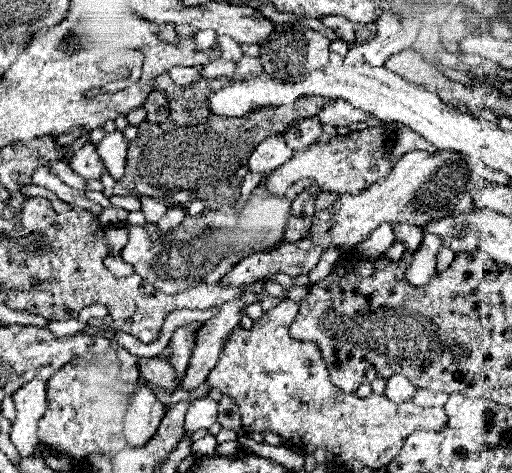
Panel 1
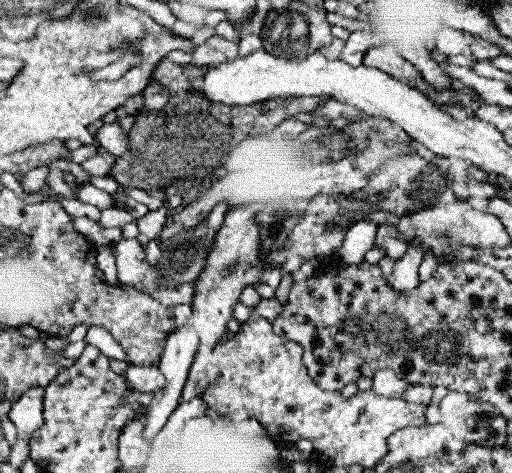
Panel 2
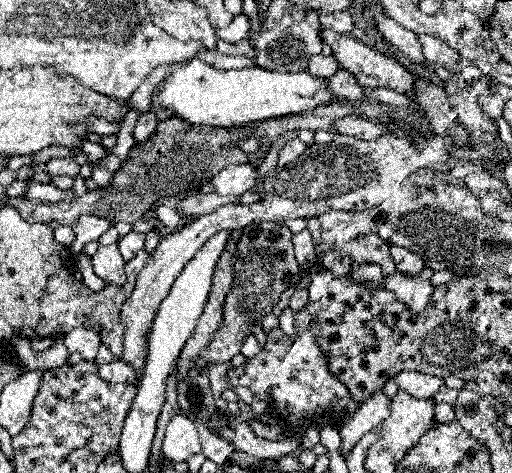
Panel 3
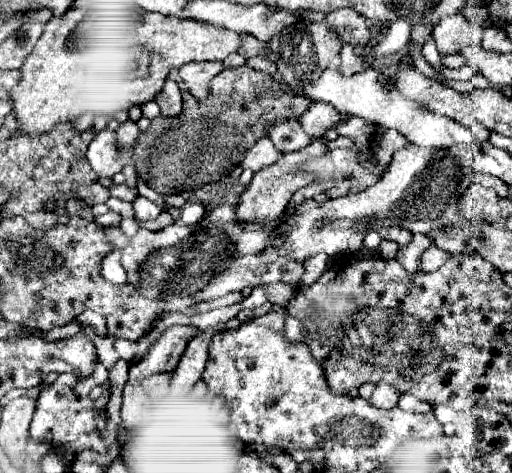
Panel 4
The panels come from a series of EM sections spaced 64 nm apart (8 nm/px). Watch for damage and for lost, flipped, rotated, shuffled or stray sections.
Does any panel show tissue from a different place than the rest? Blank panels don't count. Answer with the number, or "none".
none

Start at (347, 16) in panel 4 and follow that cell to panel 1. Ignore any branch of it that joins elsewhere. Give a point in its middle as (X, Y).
(346, 30)

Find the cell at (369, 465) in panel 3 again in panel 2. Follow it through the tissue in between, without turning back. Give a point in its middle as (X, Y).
(255, 375)

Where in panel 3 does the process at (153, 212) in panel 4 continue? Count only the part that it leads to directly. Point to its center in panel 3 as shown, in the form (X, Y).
(133, 243)

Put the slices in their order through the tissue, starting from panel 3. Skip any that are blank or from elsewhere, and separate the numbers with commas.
3, 2, 1, 4

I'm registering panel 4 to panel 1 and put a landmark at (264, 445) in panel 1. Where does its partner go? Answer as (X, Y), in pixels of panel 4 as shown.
(254, 451)

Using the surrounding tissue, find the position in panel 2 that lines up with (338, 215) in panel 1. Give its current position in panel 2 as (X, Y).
(321, 212)

